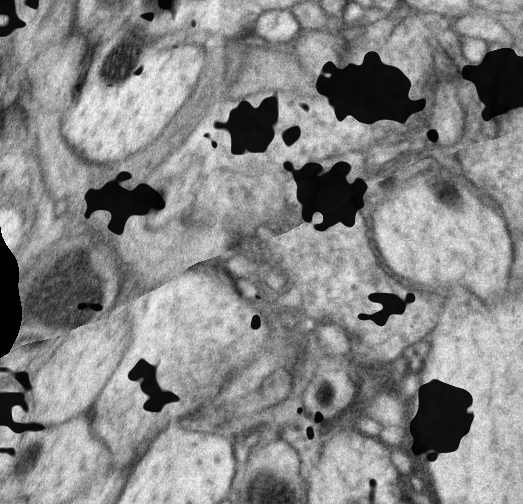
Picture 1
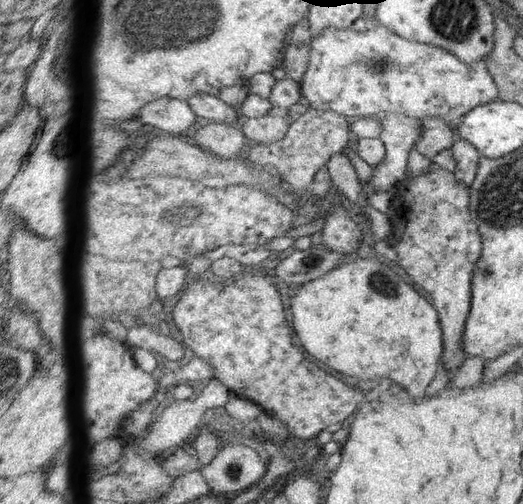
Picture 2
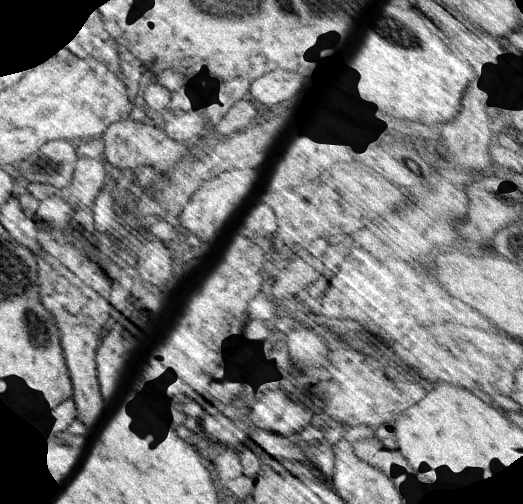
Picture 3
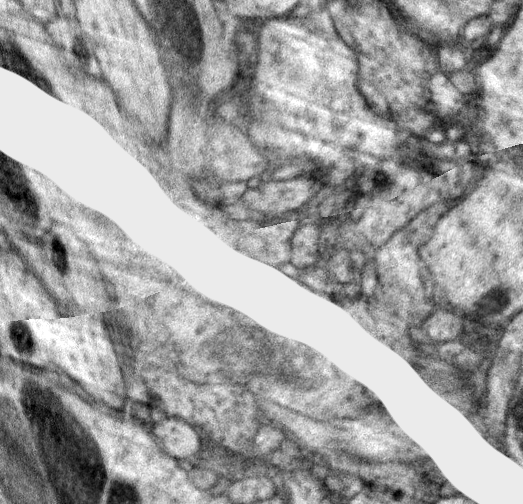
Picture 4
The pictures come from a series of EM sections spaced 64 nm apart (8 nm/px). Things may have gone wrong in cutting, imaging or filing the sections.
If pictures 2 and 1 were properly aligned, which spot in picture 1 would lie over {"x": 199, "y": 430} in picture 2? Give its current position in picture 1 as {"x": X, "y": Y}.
{"x": 296, "y": 356}

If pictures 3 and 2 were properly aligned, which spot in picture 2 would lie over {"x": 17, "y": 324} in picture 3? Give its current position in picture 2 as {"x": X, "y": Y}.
{"x": 503, "y": 260}

